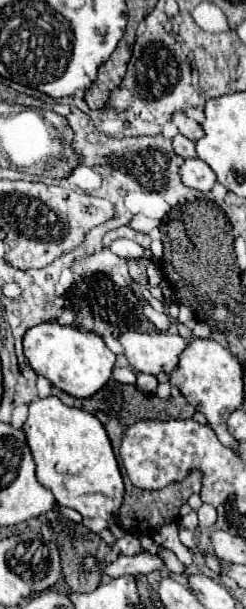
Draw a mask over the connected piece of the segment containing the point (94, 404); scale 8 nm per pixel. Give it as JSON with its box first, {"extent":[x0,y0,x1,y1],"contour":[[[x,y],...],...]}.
{"extent":[52,379,170,447],"contour":[[[110,379],[110,381],[104,385],[104,389],[100,389],[96,395],[92,395],[92,397],[88,397],[88,399],[70,397],[68,393],[64,393],[62,389],[56,389],[56,387],[52,387],[52,393],[54,393],[56,397],[60,397],[60,401],[66,403],[66,405],[70,405],[70,407],[78,407],[78,409],[86,409],[86,411],[94,413],[94,415],[102,421],[102,425],[104,425],[104,429],[106,429],[110,441],[112,441],[112,447],[120,447],[120,441],[122,441],[124,431],[126,431],[130,425],[134,425],[136,421],[142,421],[142,419],[160,419],[160,421],[170,419],[170,413],[168,413],[170,401],[158,399],[156,395],[144,395],[136,385],[118,383],[118,381],[114,381],[114,379]]]}

